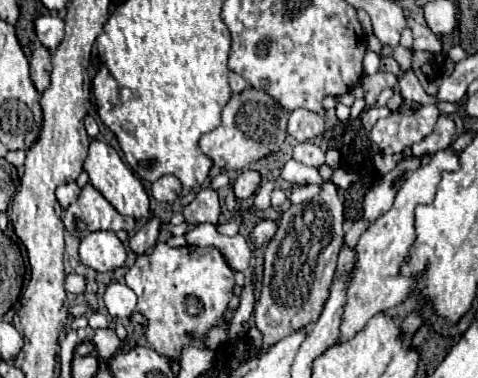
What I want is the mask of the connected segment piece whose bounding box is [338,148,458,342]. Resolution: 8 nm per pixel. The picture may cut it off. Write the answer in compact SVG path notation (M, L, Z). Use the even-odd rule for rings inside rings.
M450 148L436 152L426 166L420 166L402 182L392 208L374 220L354 246L356 266L346 286L346 304L342 312L338 342L348 342L368 324L370 318L380 312L390 312L410 294L414 280L400 276L398 266L406 260L406 254L414 244L414 208L416 204L430 204L434 200L440 174L444 170L458 170L458 156Z

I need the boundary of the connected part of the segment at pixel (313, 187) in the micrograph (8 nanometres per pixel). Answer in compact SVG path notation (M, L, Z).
M317 184L304 185L302 188L296 188L296 190L292 192L292 204L310 202L320 191L321 186Z

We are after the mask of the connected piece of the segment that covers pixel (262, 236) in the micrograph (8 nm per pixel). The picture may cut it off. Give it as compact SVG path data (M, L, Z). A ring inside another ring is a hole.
M262 220L258 224L254 224L252 228L252 242L256 246L262 246L264 242L268 242L276 232L276 222L274 220Z

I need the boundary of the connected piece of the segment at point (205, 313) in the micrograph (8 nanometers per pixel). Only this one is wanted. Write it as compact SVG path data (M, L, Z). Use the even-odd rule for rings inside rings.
M158 242L152 254L146 252L136 258L126 274L126 284L138 296L136 310L148 320L144 330L148 344L168 358L178 358L184 344L194 344L186 336L188 332L204 334L224 316L230 288L234 286L234 272L220 248L170 248L166 242Z

